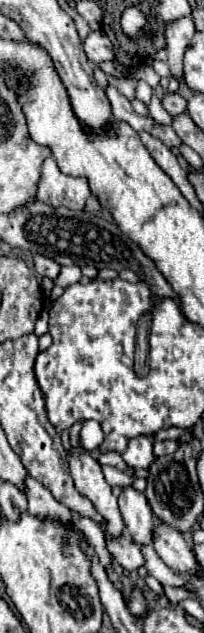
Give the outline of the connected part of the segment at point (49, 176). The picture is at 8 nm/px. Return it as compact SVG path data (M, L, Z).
M53 157L43 163L43 177L39 181L37 199L45 201L53 207L67 207L67 209L83 209L87 197L91 195L89 181L85 177L65 175Z

